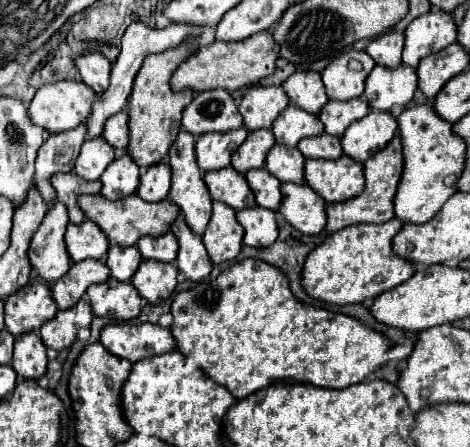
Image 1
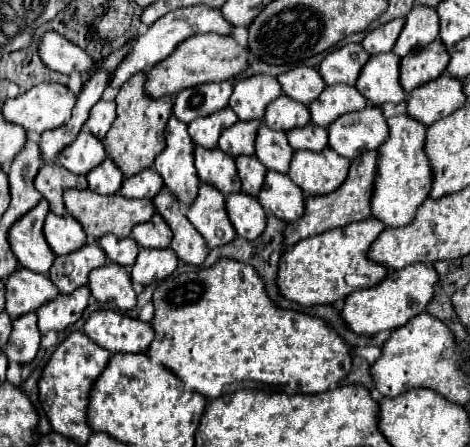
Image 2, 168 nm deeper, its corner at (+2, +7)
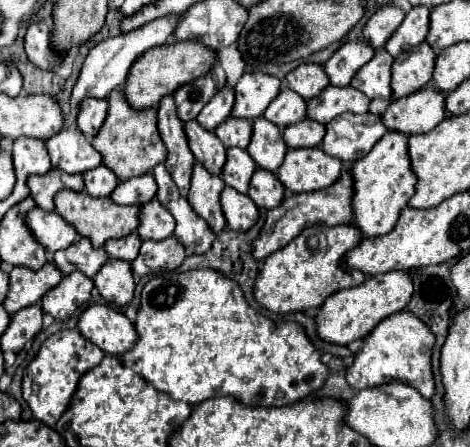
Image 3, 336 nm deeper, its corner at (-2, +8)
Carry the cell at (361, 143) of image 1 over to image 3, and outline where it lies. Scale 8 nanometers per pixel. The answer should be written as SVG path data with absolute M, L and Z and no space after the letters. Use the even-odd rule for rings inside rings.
M341 114L327 124L321 148L345 164L361 160L387 134L379 114Z

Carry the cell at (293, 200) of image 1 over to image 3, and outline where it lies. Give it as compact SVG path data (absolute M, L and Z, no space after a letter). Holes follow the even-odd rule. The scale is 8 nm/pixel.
M257 168L255 174L253 174L253 180L251 180L251 186L249 186L249 196L253 198L253 202L259 208L273 210L283 202L285 188L273 172Z

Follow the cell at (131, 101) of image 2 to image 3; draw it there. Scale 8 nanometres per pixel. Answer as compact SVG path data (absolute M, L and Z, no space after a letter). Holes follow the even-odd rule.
M113 90L109 94L109 116L95 136L93 146L103 156L103 164L111 168L119 180L129 180L133 176L143 176L151 172L157 164L165 162L167 148L157 132L157 110L135 110L129 106L123 90Z

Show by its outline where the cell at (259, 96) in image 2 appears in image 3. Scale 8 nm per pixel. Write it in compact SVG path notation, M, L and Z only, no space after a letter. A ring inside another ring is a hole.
M245 72L235 86L235 106L231 114L235 118L255 120L265 112L271 100L277 98L279 90L279 78L263 72Z

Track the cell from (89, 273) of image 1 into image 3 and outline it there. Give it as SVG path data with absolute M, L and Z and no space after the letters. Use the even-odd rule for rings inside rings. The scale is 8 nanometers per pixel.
M79 238L75 244L55 252L53 256L53 262L63 276L69 276L77 270L89 278L93 278L107 260L107 252L103 248L95 248L89 238Z

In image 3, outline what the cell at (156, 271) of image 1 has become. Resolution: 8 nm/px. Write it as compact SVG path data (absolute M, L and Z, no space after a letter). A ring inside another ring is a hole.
M169 236L165 240L147 240L141 246L139 256L133 260L131 268L135 276L147 276L151 272L163 272L163 270L175 270L185 260L185 248L175 240L175 236Z

